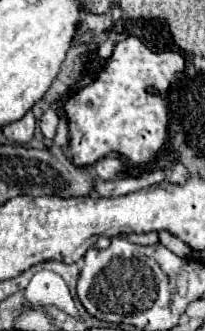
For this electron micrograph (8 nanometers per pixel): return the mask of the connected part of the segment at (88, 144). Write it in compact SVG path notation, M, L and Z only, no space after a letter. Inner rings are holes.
M135 36L117 43L97 80L65 102L73 162L91 166L109 152L125 156L131 164L153 160L168 139L169 102L165 92L184 69L185 57L181 52L167 50L157 54ZM154 87L159 94L149 92Z

